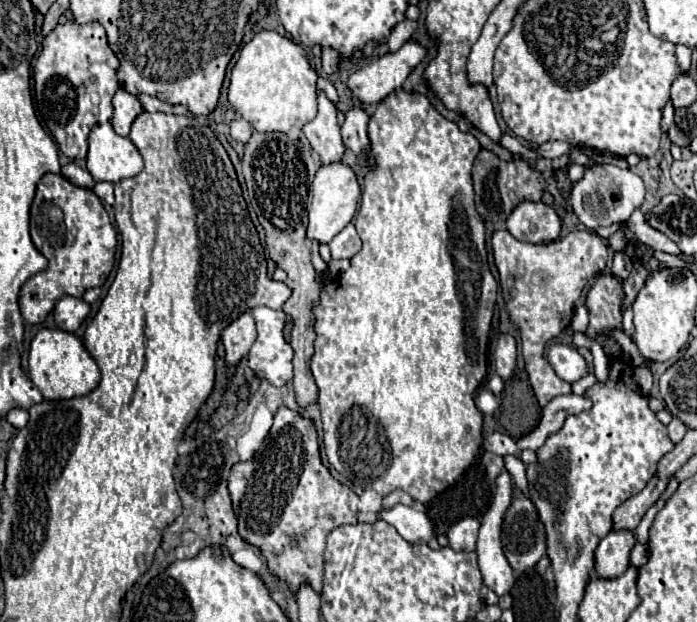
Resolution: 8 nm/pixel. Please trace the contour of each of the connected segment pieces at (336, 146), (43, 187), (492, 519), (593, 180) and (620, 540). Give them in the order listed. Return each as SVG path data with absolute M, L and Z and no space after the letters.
M317 90L319 100L319 112L317 116L303 126L303 132L315 152L321 156L323 164L339 162L343 156L343 140L341 140L341 128L337 124L337 106L331 102L325 92Z
M45 174L31 204L31 238L49 260L49 268L31 276L19 294L19 308L29 324L39 324L65 294L83 296L87 288L103 286L115 264L117 232L97 194L75 186L61 174Z
M506 470L503 474L497 478L497 492L495 492L495 498L493 498L493 504L489 508L489 512L483 516L483 522L481 522L481 530L479 530L479 540L477 540L477 556L479 556L479 570L483 574L483 584L489 586L497 596L505 596L509 594L511 586L515 584L515 576L513 576L513 570L503 554L503 548L501 548L501 522L503 522L503 514L507 512L511 504L511 475Z
M599 164L589 168L585 176L579 182L575 182L571 192L571 202L579 220L589 230L595 230L599 226L611 226L613 222L629 220L633 210L641 206L643 196L645 196L645 186L637 174L613 164Z
M609 532L595 550L595 570L599 578L617 578L629 568L629 552L635 546L633 532Z

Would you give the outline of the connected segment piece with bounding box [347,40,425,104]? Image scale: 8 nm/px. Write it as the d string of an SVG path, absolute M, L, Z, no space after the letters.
M405 42L395 54L385 54L369 66L359 68L347 80L353 96L363 104L377 104L393 90L401 88L409 72L425 58L425 48L417 42Z

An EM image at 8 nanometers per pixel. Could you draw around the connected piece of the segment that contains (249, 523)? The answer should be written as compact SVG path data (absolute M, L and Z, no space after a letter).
M279 408L273 428L259 454L249 462L239 462L233 466L229 476L229 494L233 500L233 512L239 520L239 534L261 550L269 570L281 580L287 580L293 592L297 592L301 584L309 584L315 592L321 592L327 534L341 524L357 524L359 497L351 488L337 482L321 464L317 430L313 422L301 418L289 408Z

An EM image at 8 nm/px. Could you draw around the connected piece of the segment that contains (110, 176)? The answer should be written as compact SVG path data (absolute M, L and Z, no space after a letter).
M109 122L97 124L89 132L87 170L95 182L119 182L143 170L143 158L129 138L115 134Z

